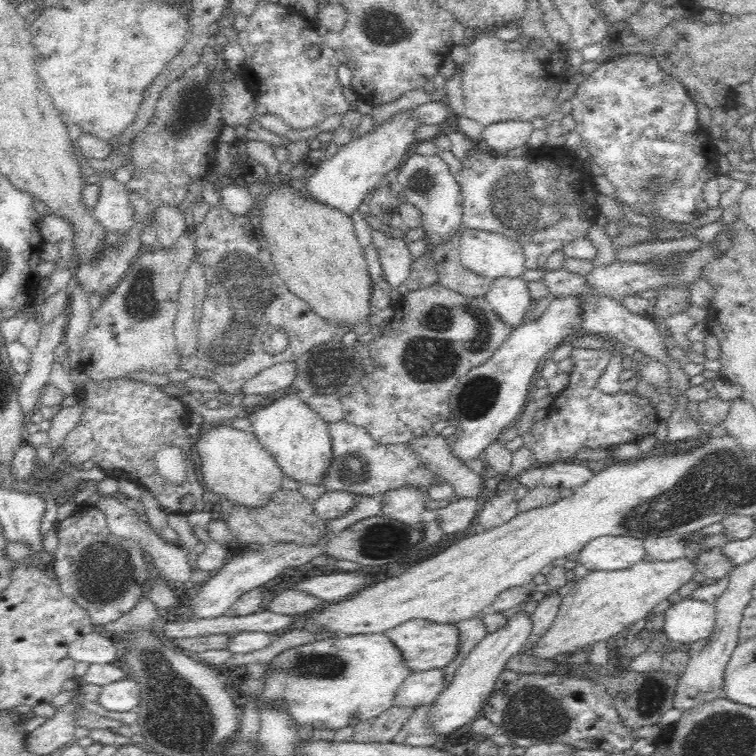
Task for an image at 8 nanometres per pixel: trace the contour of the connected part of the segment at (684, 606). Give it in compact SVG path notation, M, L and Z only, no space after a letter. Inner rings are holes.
M691 595L672 604L664 612L663 632L675 646L710 639L716 620L715 607L710 602L695 600Z

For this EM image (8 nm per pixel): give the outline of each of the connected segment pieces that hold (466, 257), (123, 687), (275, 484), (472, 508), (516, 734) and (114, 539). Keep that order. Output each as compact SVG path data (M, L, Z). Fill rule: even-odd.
M463 230L459 234L459 257L464 268L492 279L518 278L527 269L519 242L501 233Z
M125 678L101 687L97 702L110 712L136 711L141 701L141 690L135 680Z
M230 423L206 426L196 442L206 490L248 508L260 508L280 488L284 473L251 430L238 430Z
M458 498L456 502L449 503L446 507L435 510L436 521L442 527L442 534L466 534L476 521L476 514L481 507L481 501L473 498Z
M504 669L483 707L481 716L490 720L498 733L508 735L514 747L562 742L578 749L605 747L609 753L623 753L638 739L618 717L604 685L578 676L516 674Z
M95 506L78 507L73 514L60 522L57 528L59 540L54 557L50 562L50 572L59 584L64 595L72 598L78 606L83 607L90 616L92 625L97 629L108 623L114 623L127 614L147 594L148 582L151 580L151 570L144 560L144 550L134 539L122 538L111 533L106 515Z

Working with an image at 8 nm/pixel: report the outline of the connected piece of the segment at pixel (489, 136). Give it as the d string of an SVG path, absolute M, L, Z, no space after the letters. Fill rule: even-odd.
M512 120L486 126L480 147L488 154L506 154L528 144L533 122Z

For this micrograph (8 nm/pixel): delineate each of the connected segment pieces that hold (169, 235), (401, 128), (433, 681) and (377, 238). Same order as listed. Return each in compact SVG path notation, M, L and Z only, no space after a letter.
M160 203L155 210L155 234L157 241L155 246L160 249L172 248L177 243L178 238L187 232L185 226L186 218L183 209L177 206Z
M411 110L396 114L373 132L357 140L352 139L339 148L332 158L325 159L318 167L311 169L311 173L300 183L302 190L310 198L350 217L377 188L385 175L404 164L406 157L419 142L415 131L421 125L417 118L413 118Z
M442 669L412 673L400 685L394 697L394 706L420 707L430 705L443 692Z
M374 231L371 238L386 281L392 287L400 286L408 278L413 263L408 245L402 239L388 238L381 231Z

